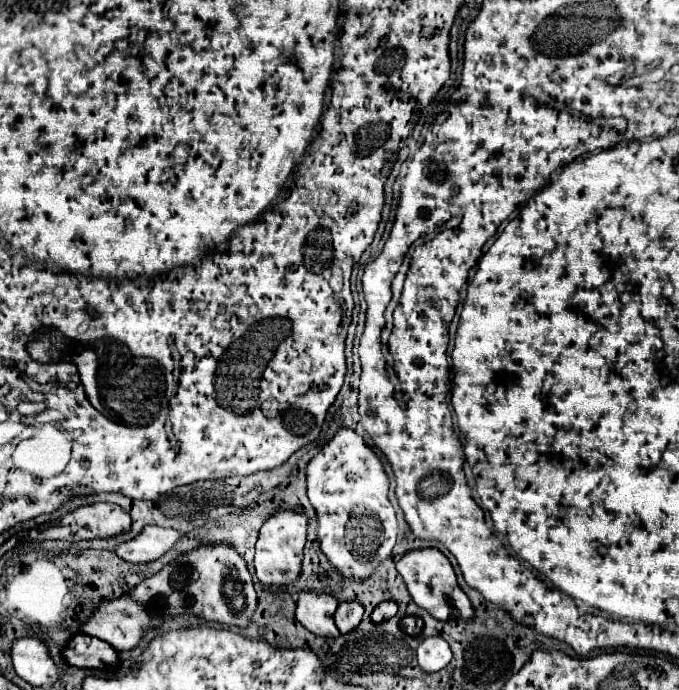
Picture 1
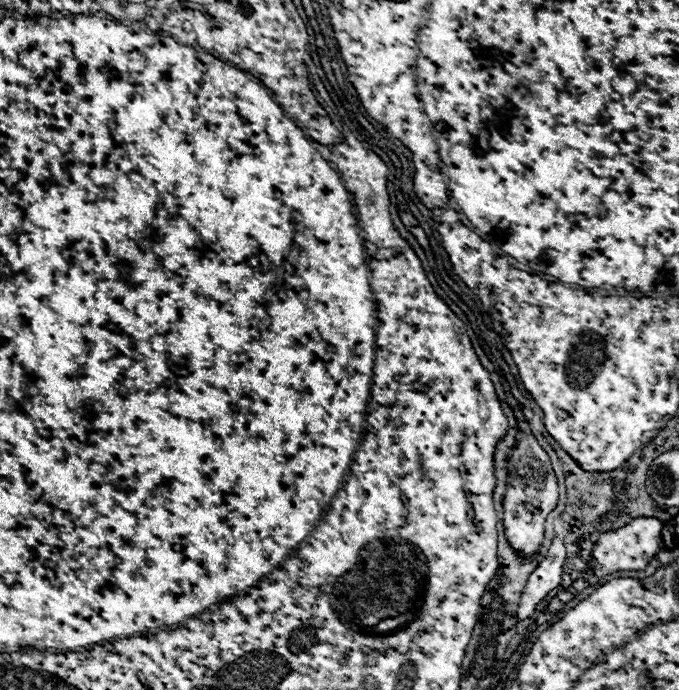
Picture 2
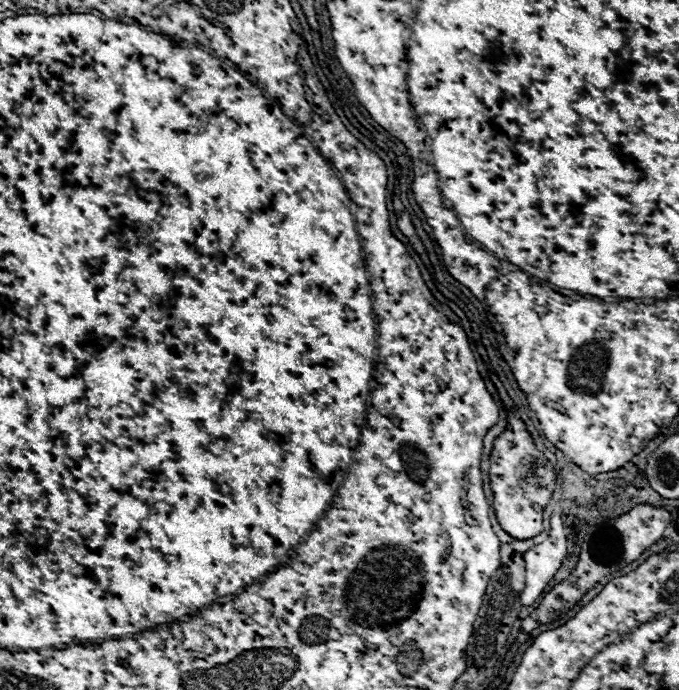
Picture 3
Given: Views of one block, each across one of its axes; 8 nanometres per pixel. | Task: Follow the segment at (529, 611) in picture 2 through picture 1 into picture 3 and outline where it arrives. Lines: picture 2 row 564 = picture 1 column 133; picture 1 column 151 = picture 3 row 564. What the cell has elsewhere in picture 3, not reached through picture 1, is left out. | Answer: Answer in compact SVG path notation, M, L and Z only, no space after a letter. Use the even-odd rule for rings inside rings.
M552 514L548 538L524 554L526 586L524 586L524 592L520 594L522 606L528 608L540 598L540 594L546 590L548 582L554 578L558 568L562 566L564 558L566 558L564 526L562 526L560 516Z

